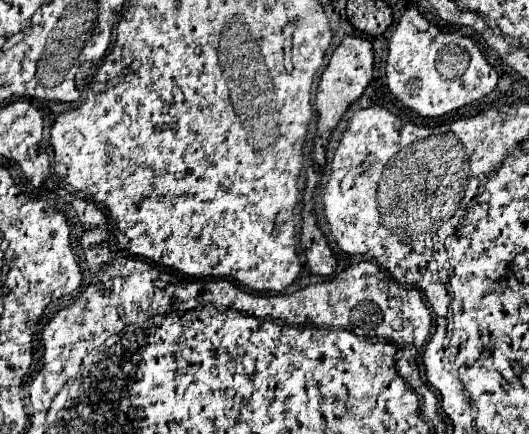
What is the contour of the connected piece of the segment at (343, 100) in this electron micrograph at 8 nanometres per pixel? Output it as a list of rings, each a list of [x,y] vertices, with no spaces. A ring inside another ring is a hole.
[[[346,36],[342,44],[334,50],[330,64],[320,78],[320,86],[316,92],[316,106],[320,112],[320,120],[318,120],[318,136],[316,136],[316,144],[312,144],[312,152],[313,161],[319,166],[324,167],[327,164],[326,150],[332,130],[338,126],[338,122],[342,120],[350,104],[354,104],[364,94],[366,86],[372,82],[372,72],[374,72],[372,44],[360,36]],[[321,146],[324,148],[319,148]]]

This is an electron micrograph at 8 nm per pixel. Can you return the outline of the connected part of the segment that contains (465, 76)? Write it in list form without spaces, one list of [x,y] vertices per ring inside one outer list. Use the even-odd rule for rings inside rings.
[[[416,8],[406,10],[390,38],[386,76],[390,92],[426,118],[438,118],[476,102],[498,84],[498,72],[468,36],[442,32],[430,26]]]

